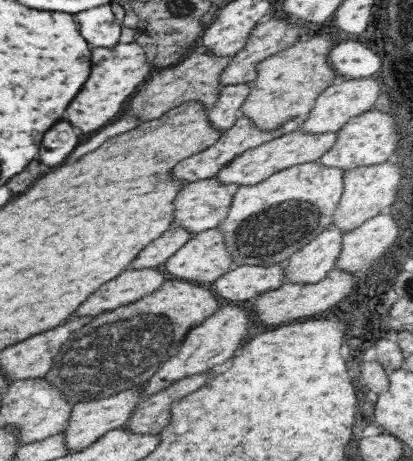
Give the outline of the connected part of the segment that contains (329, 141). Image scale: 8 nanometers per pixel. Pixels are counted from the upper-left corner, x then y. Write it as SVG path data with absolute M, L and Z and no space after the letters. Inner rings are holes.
M300 129L273 138L269 142L246 150L241 156L235 157L227 166L224 166L217 174L215 179L221 184L237 186L255 186L269 178L277 171L285 170L290 166L302 165L306 162L315 162L323 156L327 150L335 144L335 133L303 133Z

